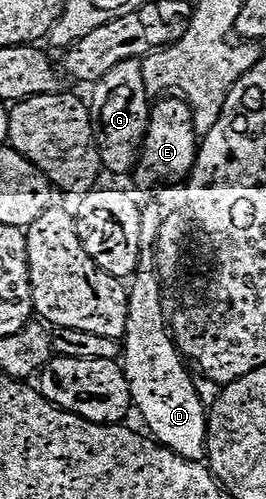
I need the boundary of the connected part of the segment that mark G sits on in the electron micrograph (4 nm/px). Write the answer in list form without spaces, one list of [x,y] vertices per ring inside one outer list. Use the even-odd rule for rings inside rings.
[[[124,59],[117,65],[111,65],[103,77],[92,84],[90,95],[87,95],[89,120],[93,122],[93,139],[97,143],[97,152],[101,166],[106,172],[114,171],[121,175],[132,172],[141,149],[141,138],[145,135],[149,108],[150,92],[145,90],[141,59]]]

